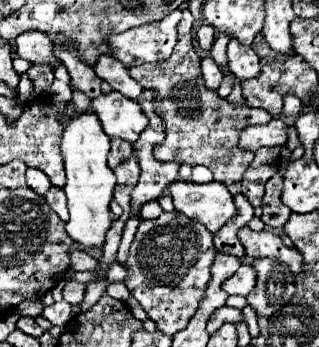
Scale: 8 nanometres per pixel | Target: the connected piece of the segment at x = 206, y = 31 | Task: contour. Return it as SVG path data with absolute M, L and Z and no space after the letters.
M208 24L200 26L200 30L196 32L196 38L198 38L198 44L200 44L204 50L210 50L210 48L212 48L212 44L214 44L214 38L216 38L214 28L212 28L212 26L208 26Z

